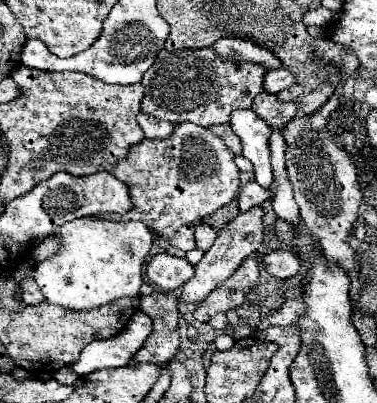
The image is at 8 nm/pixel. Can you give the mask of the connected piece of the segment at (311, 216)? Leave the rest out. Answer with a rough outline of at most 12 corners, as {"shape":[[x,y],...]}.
{"shape":[[341,102],[293,118],[287,176],[325,258],[355,268],[347,238],[361,188],[329,128]]}

